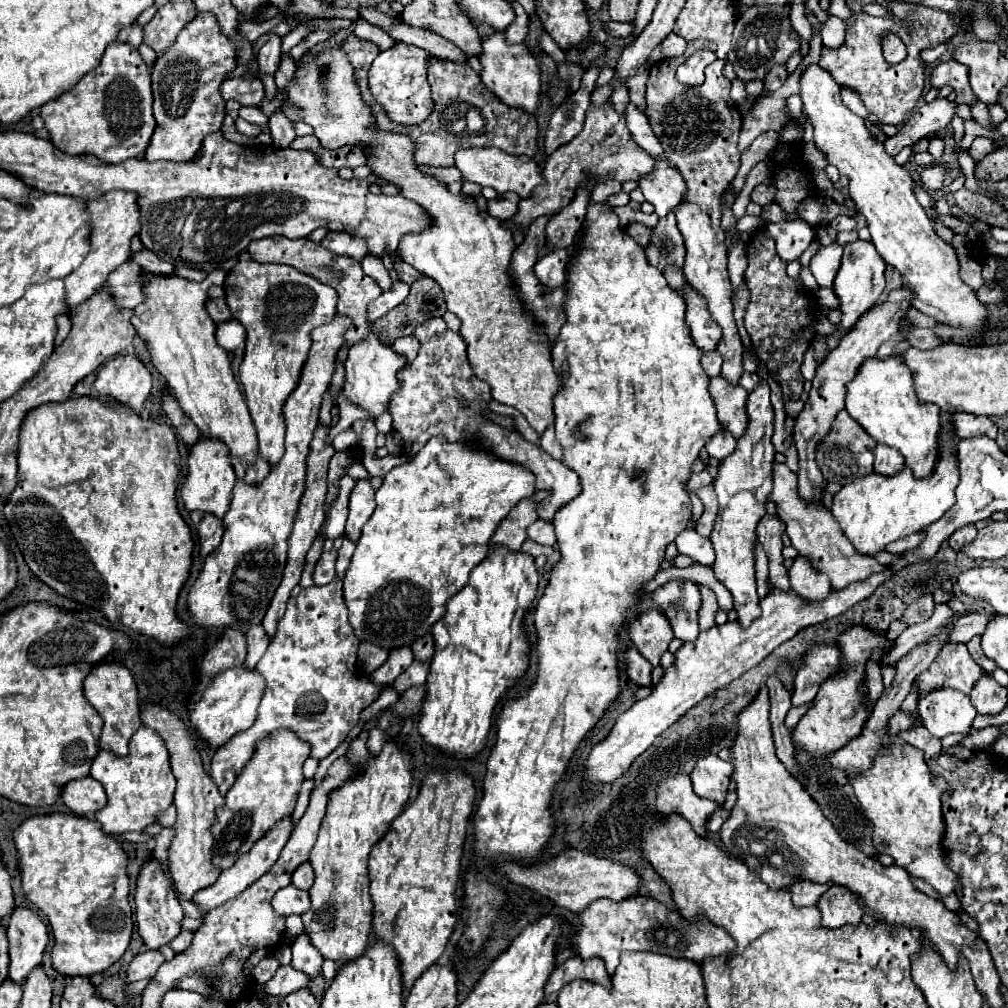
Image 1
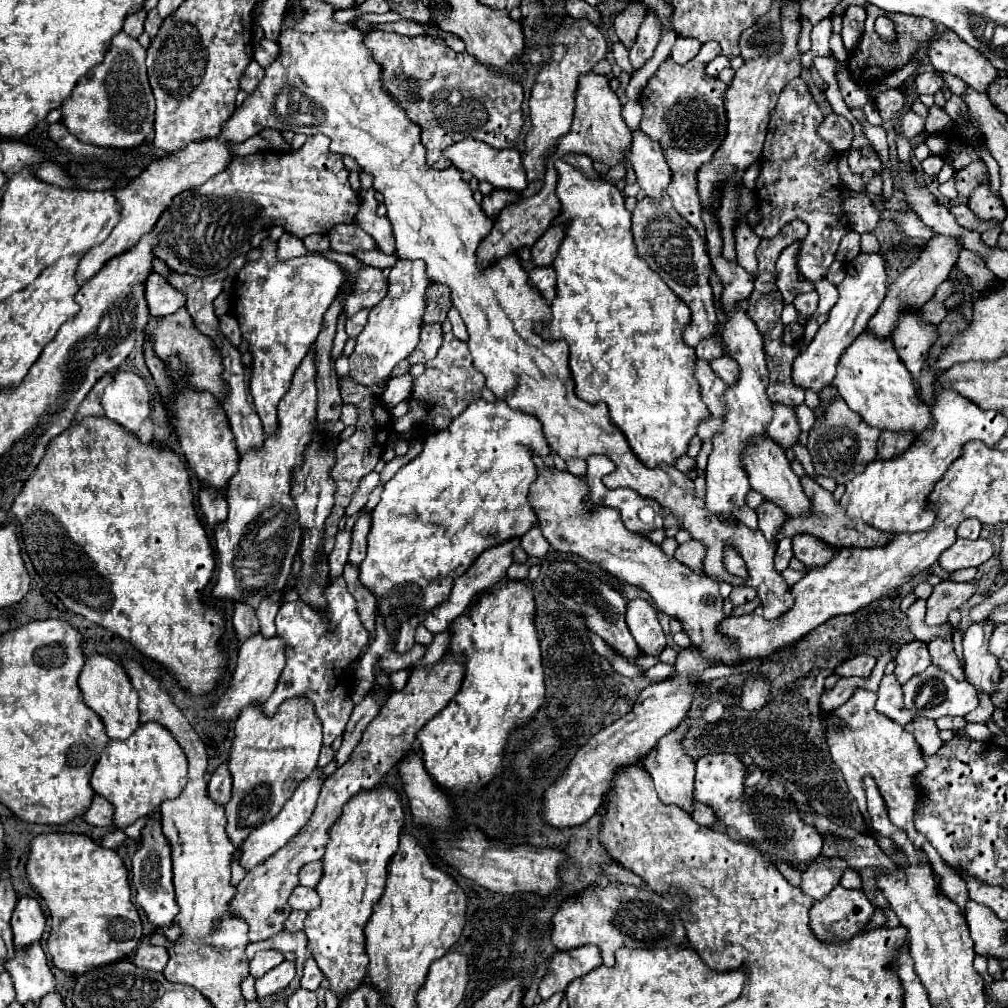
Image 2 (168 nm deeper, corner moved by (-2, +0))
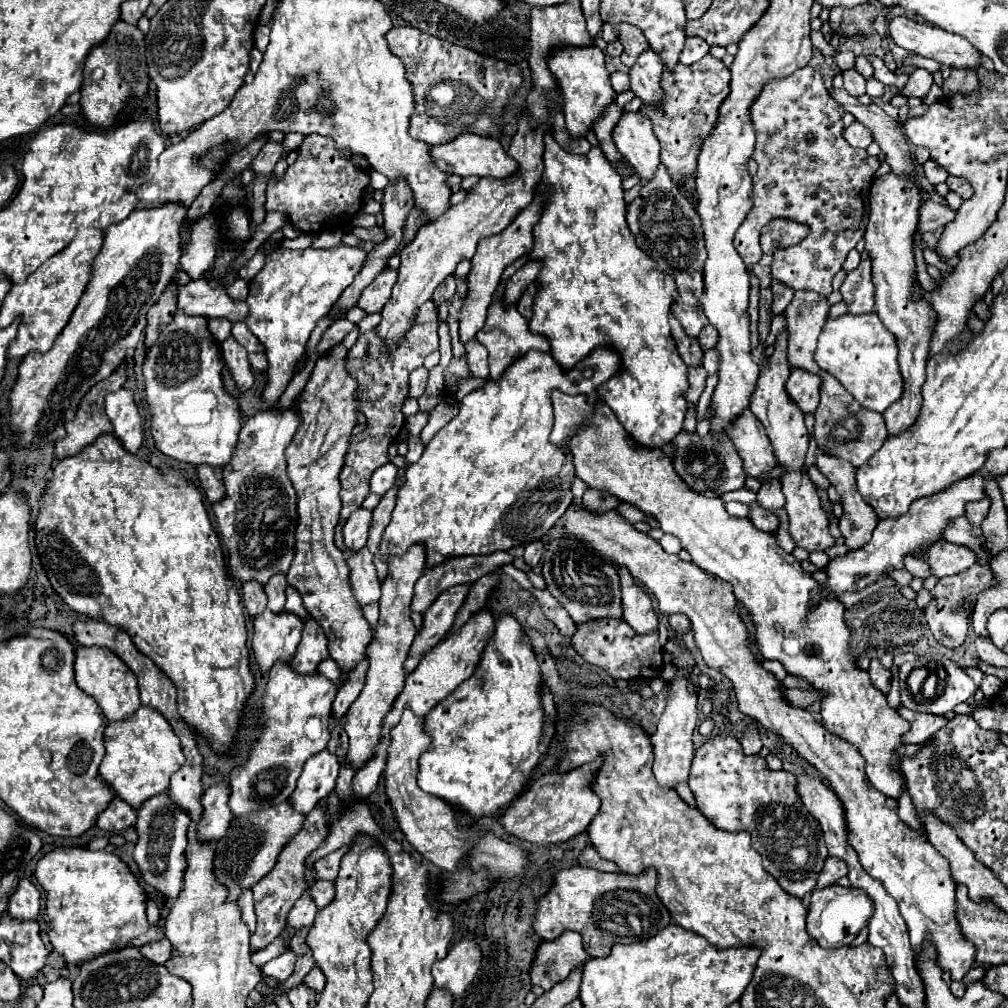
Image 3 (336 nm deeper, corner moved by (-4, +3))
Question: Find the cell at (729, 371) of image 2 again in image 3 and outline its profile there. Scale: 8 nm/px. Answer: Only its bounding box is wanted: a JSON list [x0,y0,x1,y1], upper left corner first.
[703,349,719,375]

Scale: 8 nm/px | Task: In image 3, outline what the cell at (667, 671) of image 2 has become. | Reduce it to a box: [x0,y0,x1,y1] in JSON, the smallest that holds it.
[761,659,787,681]

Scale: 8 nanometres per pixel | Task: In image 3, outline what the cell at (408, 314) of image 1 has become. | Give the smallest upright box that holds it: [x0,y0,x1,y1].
[433,275,455,307]

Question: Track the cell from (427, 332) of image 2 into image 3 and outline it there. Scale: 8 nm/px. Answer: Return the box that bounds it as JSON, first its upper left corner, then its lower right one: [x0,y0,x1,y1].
[335,301,439,551]

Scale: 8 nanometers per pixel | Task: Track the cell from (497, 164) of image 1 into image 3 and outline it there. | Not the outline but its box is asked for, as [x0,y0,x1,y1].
[431,133,519,179]

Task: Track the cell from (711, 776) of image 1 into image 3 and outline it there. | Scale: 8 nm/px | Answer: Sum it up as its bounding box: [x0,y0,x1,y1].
[689,737,827,897]

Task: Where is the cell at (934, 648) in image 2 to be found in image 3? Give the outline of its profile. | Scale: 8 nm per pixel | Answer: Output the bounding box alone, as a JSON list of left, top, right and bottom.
[925,563,993,647]

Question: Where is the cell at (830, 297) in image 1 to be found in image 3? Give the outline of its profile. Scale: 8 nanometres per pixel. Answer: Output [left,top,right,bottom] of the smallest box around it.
[771,281,795,315]

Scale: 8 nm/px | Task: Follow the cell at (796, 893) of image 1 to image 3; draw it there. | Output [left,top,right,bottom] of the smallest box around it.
[817,857,847,889]

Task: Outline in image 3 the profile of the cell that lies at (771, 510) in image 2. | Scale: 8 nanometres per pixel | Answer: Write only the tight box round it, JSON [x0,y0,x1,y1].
[757,479,785,511]

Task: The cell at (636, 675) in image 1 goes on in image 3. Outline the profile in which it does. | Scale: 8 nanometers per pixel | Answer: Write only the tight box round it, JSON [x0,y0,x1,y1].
[543,537,623,623]

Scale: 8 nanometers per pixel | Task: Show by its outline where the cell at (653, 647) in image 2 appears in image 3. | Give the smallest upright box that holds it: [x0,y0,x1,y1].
[619,569,659,633]

